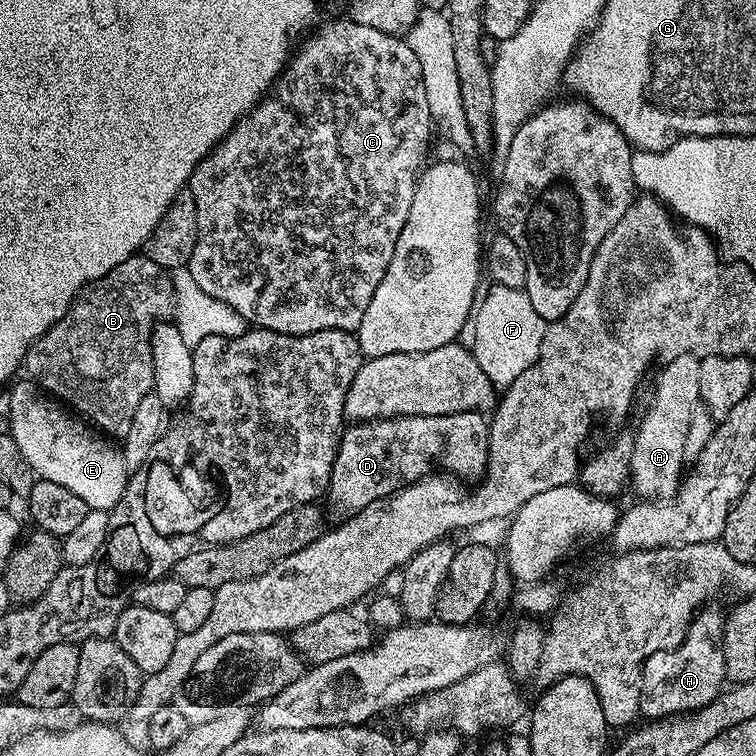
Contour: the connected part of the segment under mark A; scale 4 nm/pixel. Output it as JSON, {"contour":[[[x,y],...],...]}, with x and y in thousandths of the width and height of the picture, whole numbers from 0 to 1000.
{"contour":[[[902,468],[897,474],[882,478],[868,503],[868,515],[862,519],[862,530],[857,534],[857,546],[847,556],[841,566],[841,578],[833,582],[833,602],[831,606],[831,622],[833,626],[835,649],[843,651],[843,657],[854,661],[872,661],[889,659],[898,652],[899,636],[907,624],[907,574],[913,569],[913,548],[915,541],[926,534],[926,488],[927,472]]]}

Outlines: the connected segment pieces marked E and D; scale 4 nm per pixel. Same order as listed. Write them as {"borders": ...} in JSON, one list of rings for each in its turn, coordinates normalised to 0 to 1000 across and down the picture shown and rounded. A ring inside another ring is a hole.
{"borders":[[[[22,501],[9,520],[13,526],[11,571],[19,585],[24,585],[29,606],[40,611],[52,634],[87,643],[87,648],[103,653],[103,659],[108,659],[108,664],[114,664],[118,673],[152,672],[167,648],[172,628],[163,597],[155,589],[152,593],[147,581],[118,565],[104,549],[91,544],[81,530],[60,519],[46,503],[30,501]]],[[[635,548],[520,550],[517,556],[467,560],[450,578],[431,661],[439,665],[442,676],[451,677],[451,684],[459,685],[489,669],[489,664],[536,646],[573,622],[597,627],[614,638],[634,636],[646,623],[646,563],[647,557]]]]}

